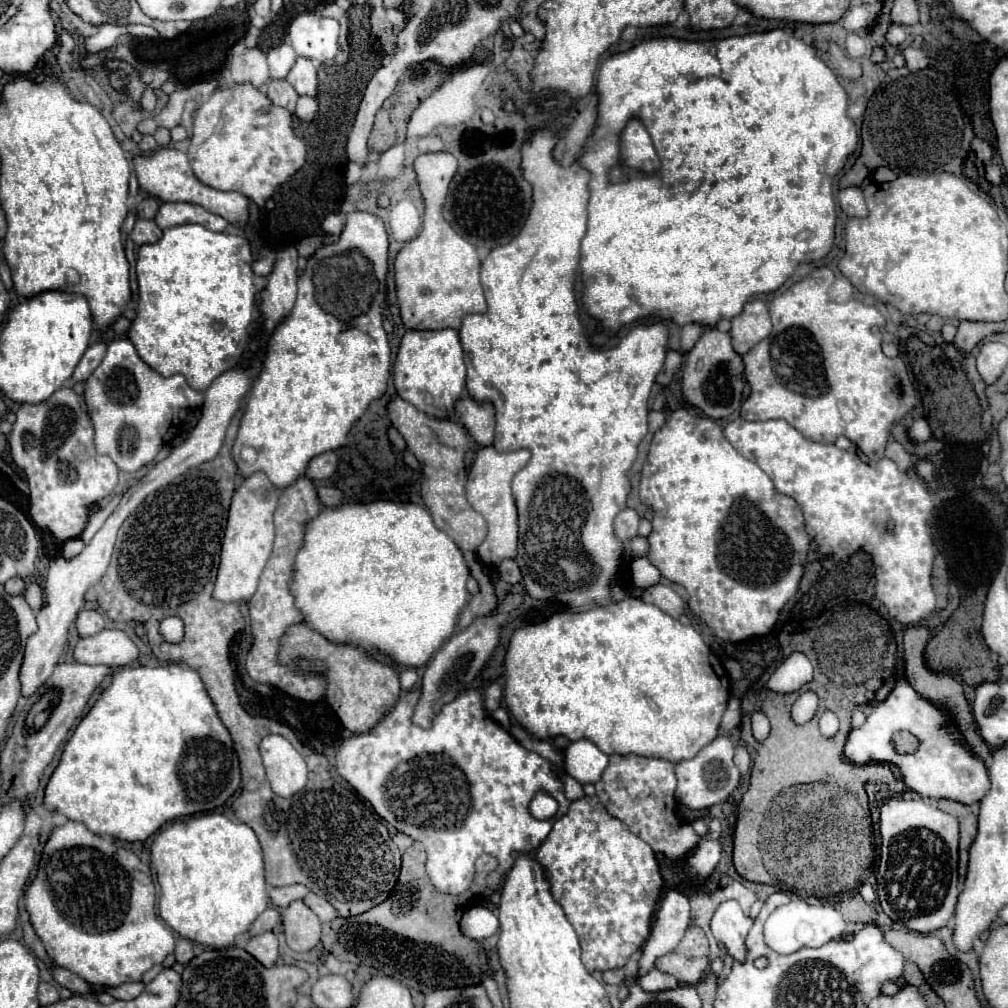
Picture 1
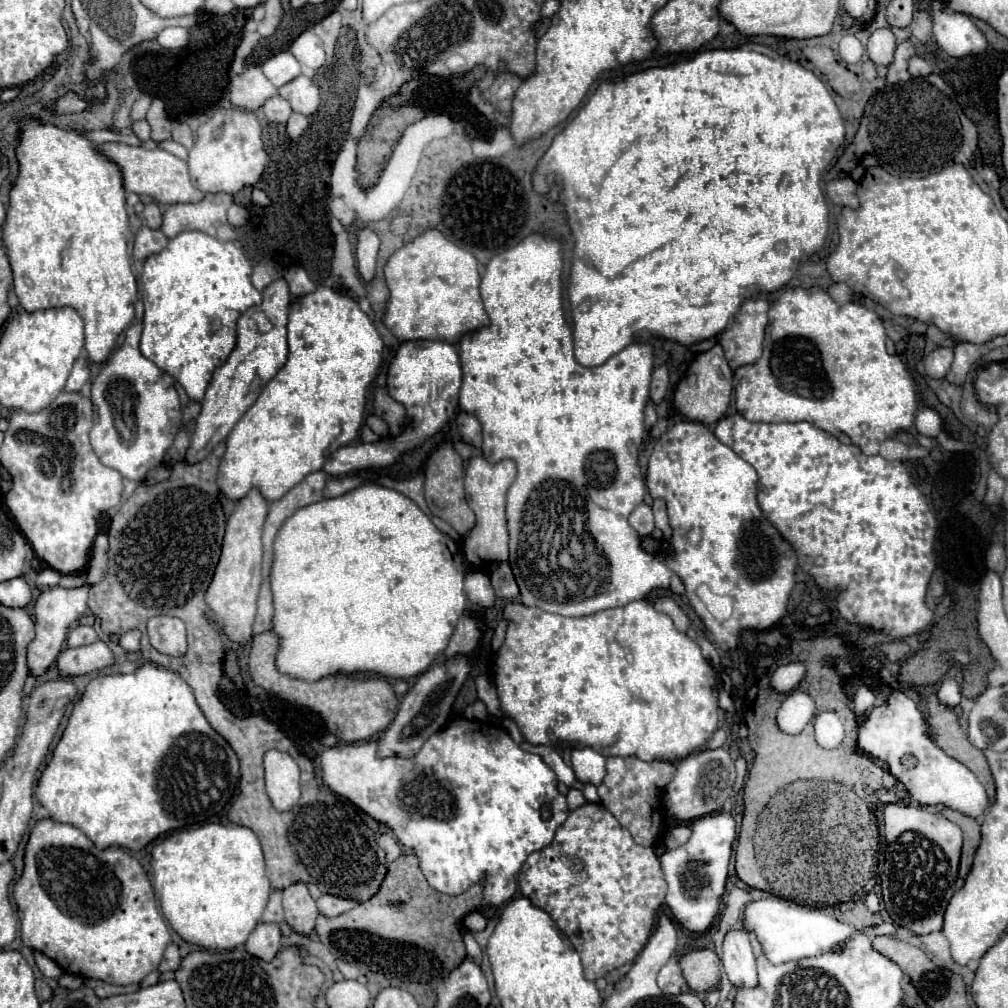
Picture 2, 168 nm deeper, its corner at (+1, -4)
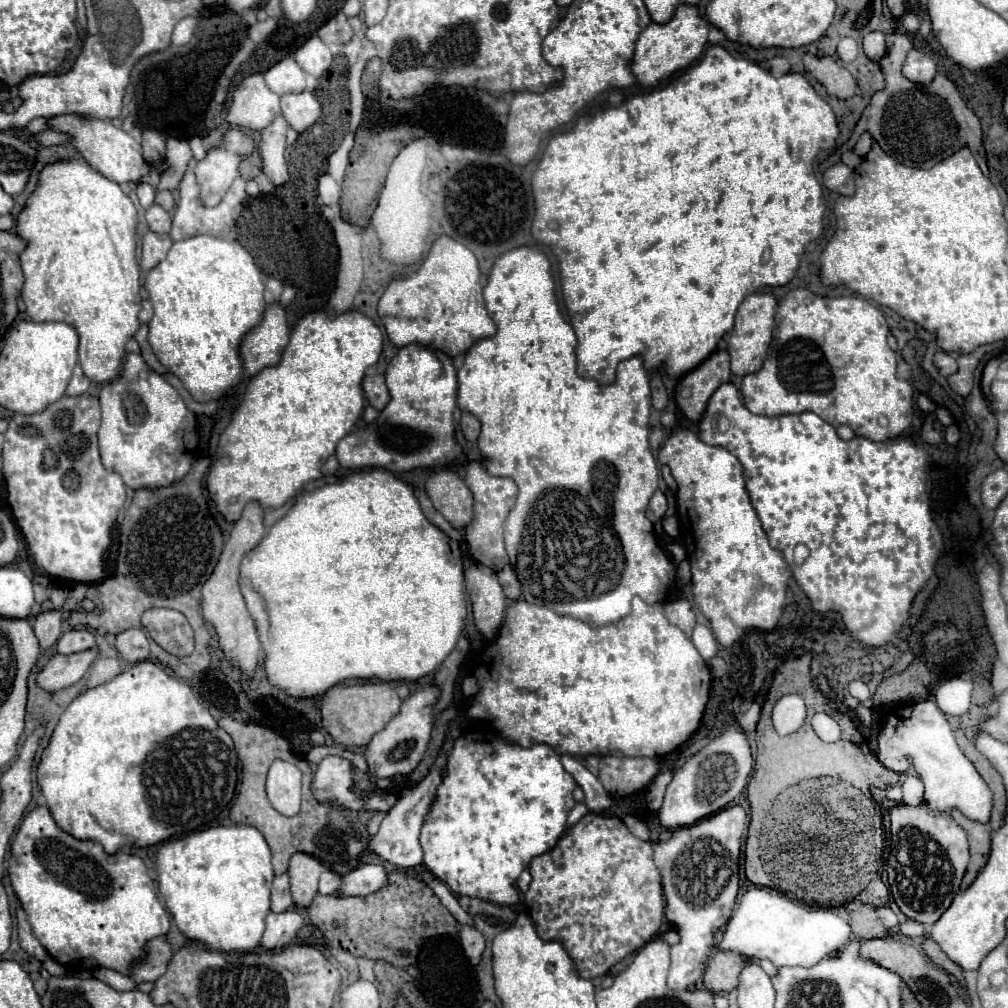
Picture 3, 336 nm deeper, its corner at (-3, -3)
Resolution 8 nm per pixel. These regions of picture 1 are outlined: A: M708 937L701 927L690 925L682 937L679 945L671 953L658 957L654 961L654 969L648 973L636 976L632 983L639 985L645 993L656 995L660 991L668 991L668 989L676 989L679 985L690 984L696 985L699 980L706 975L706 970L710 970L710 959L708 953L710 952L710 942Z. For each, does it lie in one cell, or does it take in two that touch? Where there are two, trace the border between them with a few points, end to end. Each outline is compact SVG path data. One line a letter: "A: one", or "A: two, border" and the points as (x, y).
A: two, border (654, 969), (656, 968), (671, 974), (681, 984)

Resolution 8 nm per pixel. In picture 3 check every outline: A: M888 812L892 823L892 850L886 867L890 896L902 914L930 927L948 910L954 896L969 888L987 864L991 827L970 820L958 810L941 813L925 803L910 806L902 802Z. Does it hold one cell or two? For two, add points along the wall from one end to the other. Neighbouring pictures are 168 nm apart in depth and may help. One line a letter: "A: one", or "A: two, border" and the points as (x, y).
A: two, border (948, 812), (965, 832), (968, 842), (970, 857), (960, 880), (960, 890)

